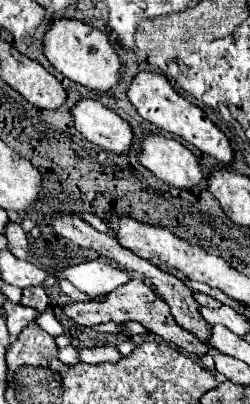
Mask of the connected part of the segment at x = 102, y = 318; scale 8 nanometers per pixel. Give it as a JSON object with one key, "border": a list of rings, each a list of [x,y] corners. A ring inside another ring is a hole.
{"border":[[[131,280],[123,286],[119,286],[117,290],[113,290],[111,294],[107,294],[107,298],[101,298],[101,300],[89,300],[89,302],[71,302],[67,306],[61,306],[63,312],[67,314],[67,318],[71,318],[73,322],[81,324],[81,326],[95,326],[95,324],[101,324],[101,322],[107,322],[107,320],[113,320],[113,322],[141,322],[147,330],[151,330],[153,334],[161,336],[165,342],[171,342],[183,350],[187,350],[189,354],[201,358],[203,354],[209,352],[209,348],[191,332],[183,330],[171,316],[169,312],[169,306],[167,302],[157,296],[157,292],[147,286],[143,280]]]}

